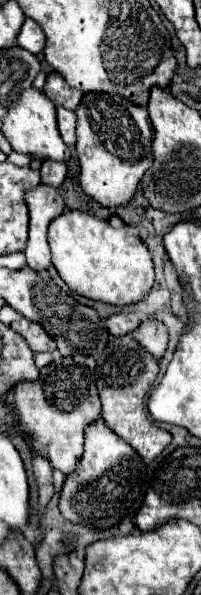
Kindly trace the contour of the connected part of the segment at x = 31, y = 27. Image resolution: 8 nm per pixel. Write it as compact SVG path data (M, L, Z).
M27 18L21 26L21 32L17 34L17 44L25 50L29 50L31 54L39 54L45 46L45 34L39 28L39 24L31 18Z

